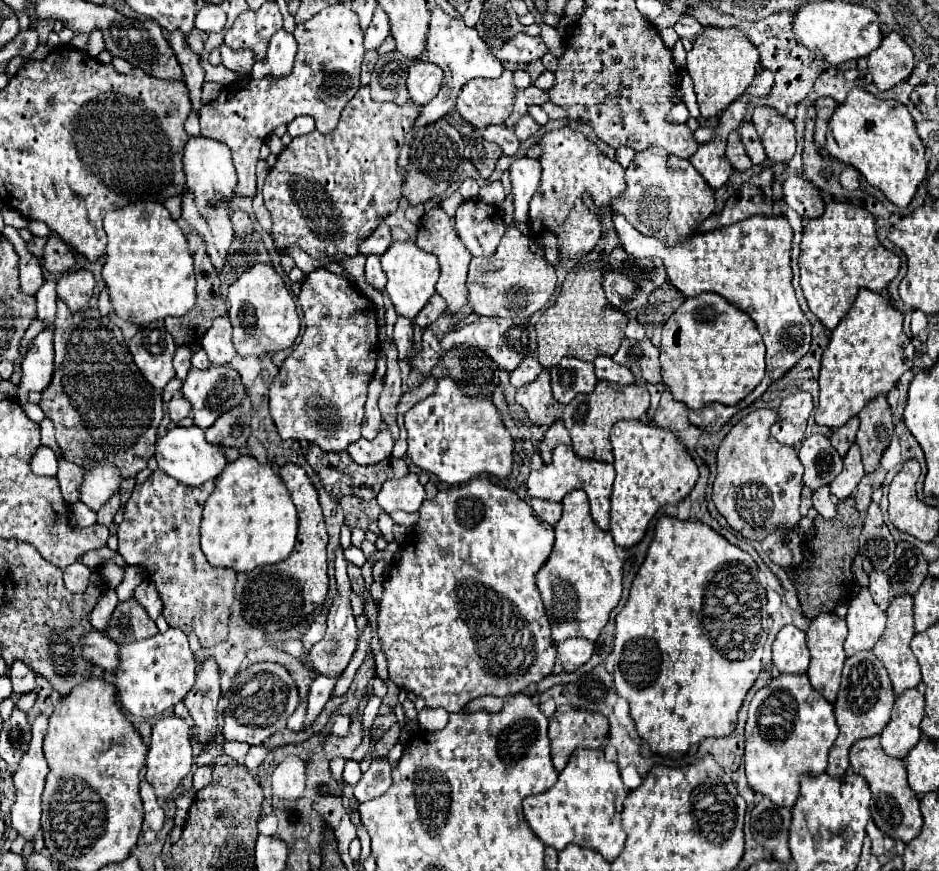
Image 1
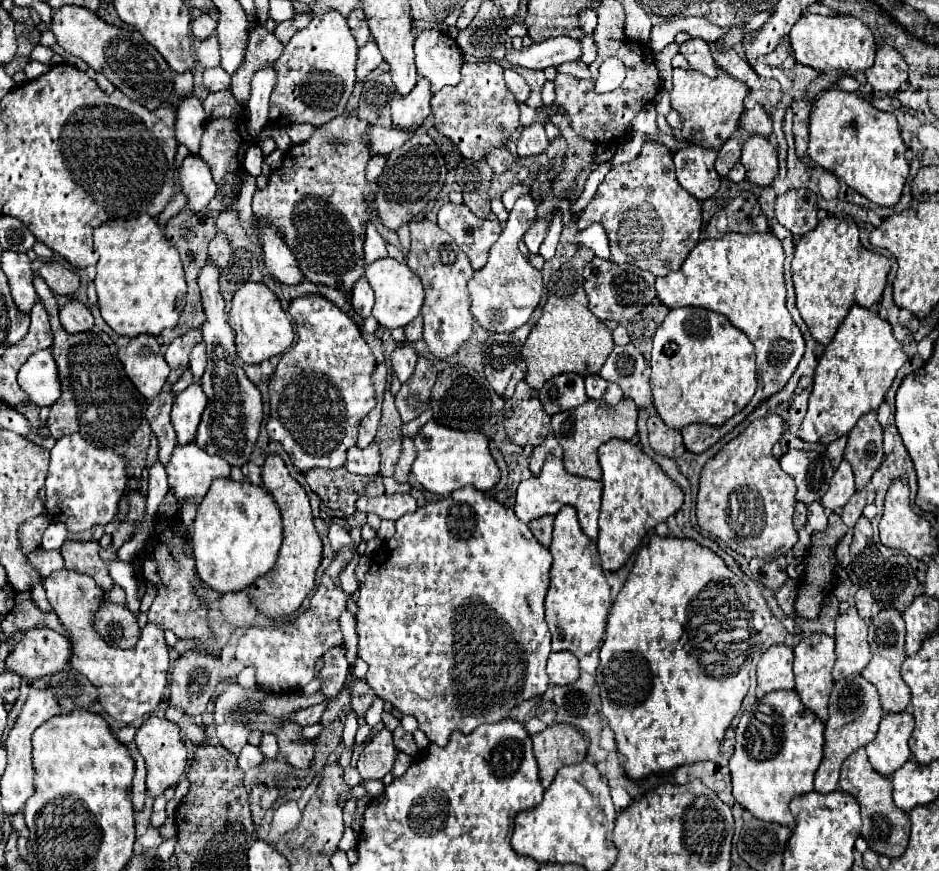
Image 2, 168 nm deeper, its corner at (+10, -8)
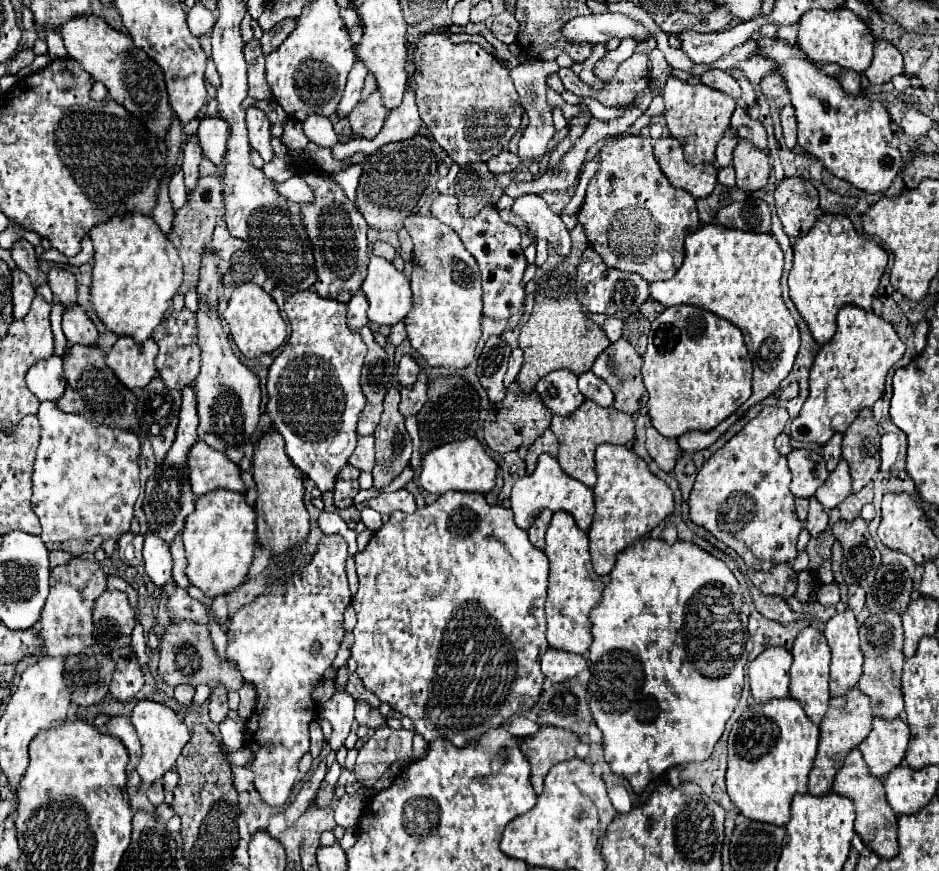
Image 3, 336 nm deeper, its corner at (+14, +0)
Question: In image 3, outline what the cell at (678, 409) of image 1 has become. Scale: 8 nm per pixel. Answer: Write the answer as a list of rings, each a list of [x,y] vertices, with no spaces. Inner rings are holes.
[[[648,425],[646,427],[646,449],[648,449],[650,457],[658,463],[660,469],[664,469],[666,473],[670,473],[674,469],[676,457],[680,453],[676,439],[668,439],[668,437],[660,435],[652,425]]]

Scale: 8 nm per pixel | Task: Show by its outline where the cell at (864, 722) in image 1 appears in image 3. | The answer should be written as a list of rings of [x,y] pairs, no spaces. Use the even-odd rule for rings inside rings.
[[[854,687],[846,695],[830,699],[828,713],[824,715],[824,719],[820,723],[818,755],[816,755],[814,767],[810,771],[810,789],[808,789],[808,793],[820,797],[820,795],[826,795],[826,793],[832,791],[832,783],[834,783],[836,771],[842,767],[842,763],[844,763],[846,755],[850,753],[850,749],[860,745],[868,737],[868,733],[872,729],[872,719],[874,719],[874,715],[872,715],[872,707],[870,707],[868,695],[860,693],[858,687]]]

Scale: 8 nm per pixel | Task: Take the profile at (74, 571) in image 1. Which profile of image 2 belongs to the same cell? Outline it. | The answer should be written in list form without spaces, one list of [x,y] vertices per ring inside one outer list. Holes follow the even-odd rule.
[[[60,569],[44,579],[44,589],[52,611],[68,631],[66,637],[72,645],[70,667],[86,675],[94,683],[94,687],[98,689],[98,703],[112,719],[126,725],[144,721],[154,711],[168,687],[170,661],[164,631],[156,623],[148,623],[132,649],[114,649],[104,643],[104,639],[94,629],[94,615],[104,601],[104,591],[90,575]]]

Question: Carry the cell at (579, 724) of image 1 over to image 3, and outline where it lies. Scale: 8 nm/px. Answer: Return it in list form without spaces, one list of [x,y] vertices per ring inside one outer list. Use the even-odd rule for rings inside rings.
[[[542,725],[536,735],[522,739],[520,749],[530,761],[530,767],[532,767],[530,781],[538,795],[542,793],[546,771],[560,761],[572,759],[578,741],[580,739],[576,737],[576,733],[554,725]]]

